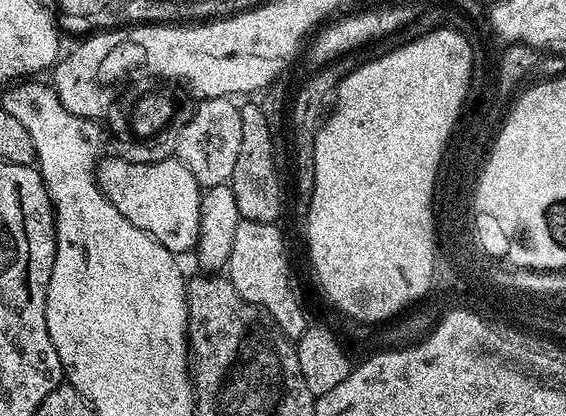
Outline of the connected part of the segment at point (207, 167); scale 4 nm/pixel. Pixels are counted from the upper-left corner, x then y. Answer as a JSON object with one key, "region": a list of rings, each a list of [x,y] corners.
{"region":[[[227,98],[200,99],[189,122],[179,128],[177,159],[204,189],[228,183],[233,174],[233,165],[237,163],[237,153],[241,147],[241,114],[231,102]]]}

